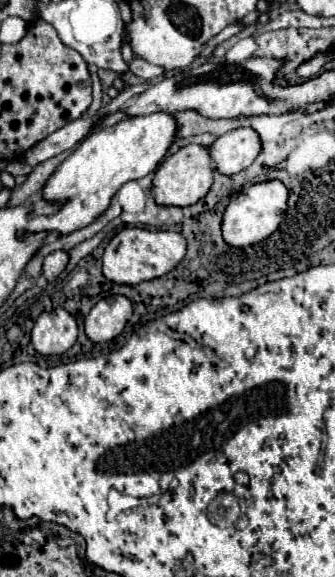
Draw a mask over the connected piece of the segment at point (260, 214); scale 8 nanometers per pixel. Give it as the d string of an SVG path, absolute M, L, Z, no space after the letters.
M269 180L269 182L257 182L241 192L237 192L235 196L231 196L225 212L223 212L223 240L231 246L243 248L247 244L257 244L259 240L265 240L267 236L271 236L277 226L281 224L285 210L287 210L287 188L283 182L279 180Z

